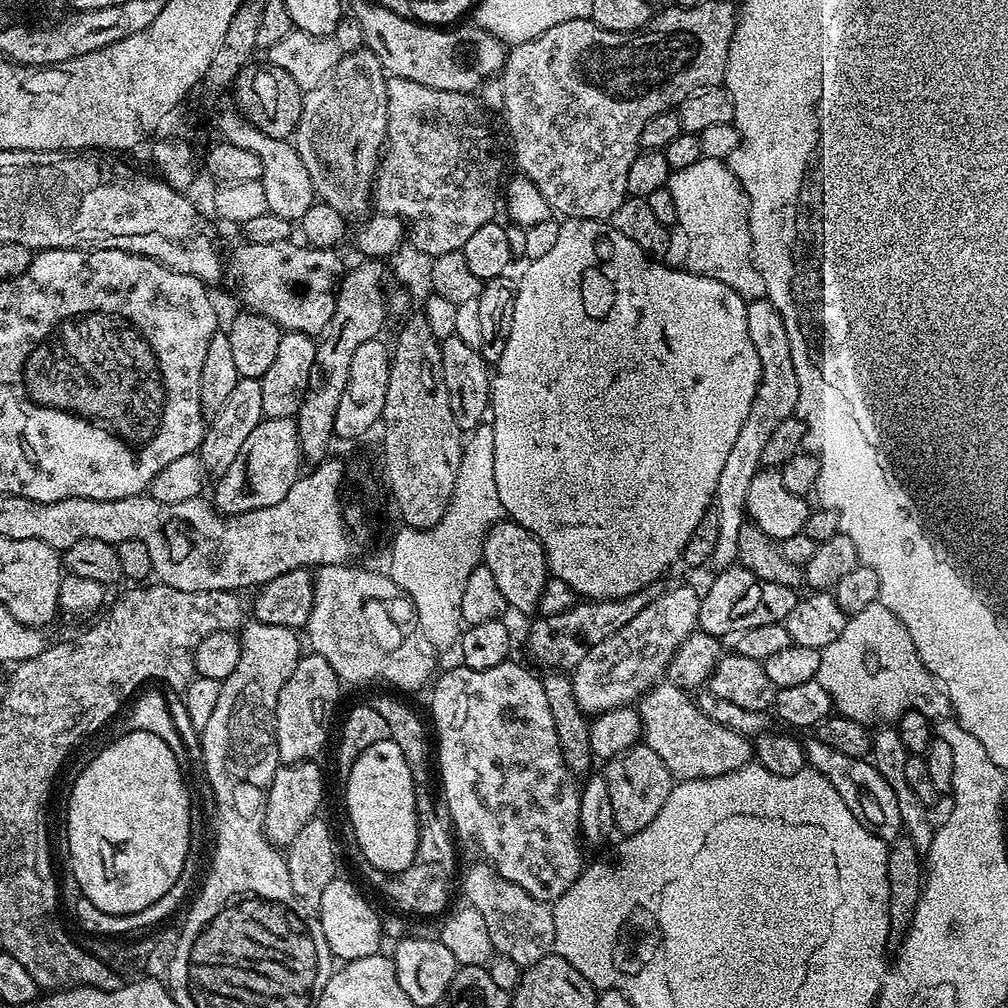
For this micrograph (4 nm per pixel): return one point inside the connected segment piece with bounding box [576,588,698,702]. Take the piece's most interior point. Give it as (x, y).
(623, 667)

